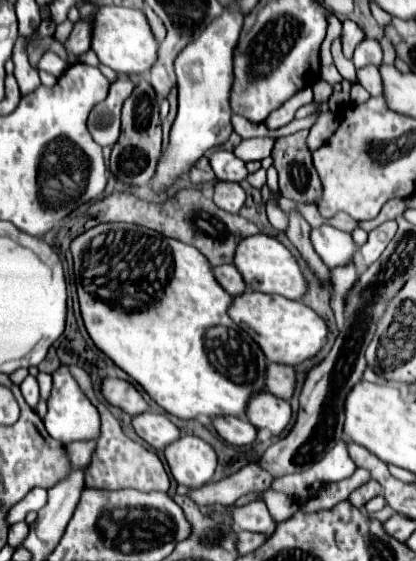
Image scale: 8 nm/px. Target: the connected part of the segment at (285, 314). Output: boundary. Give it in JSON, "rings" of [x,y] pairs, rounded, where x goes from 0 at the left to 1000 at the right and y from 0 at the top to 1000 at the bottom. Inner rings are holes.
{"rings":[[[591,519],[587,526],[563,529],[553,565],[572,583],[582,583],[596,597],[611,601],[611,608],[630,619],[644,643],[673,651],[712,654],[760,636],[760,629],[779,619],[788,601],[788,583],[769,561],[760,561],[726,537],[697,537],[673,526]]]}

